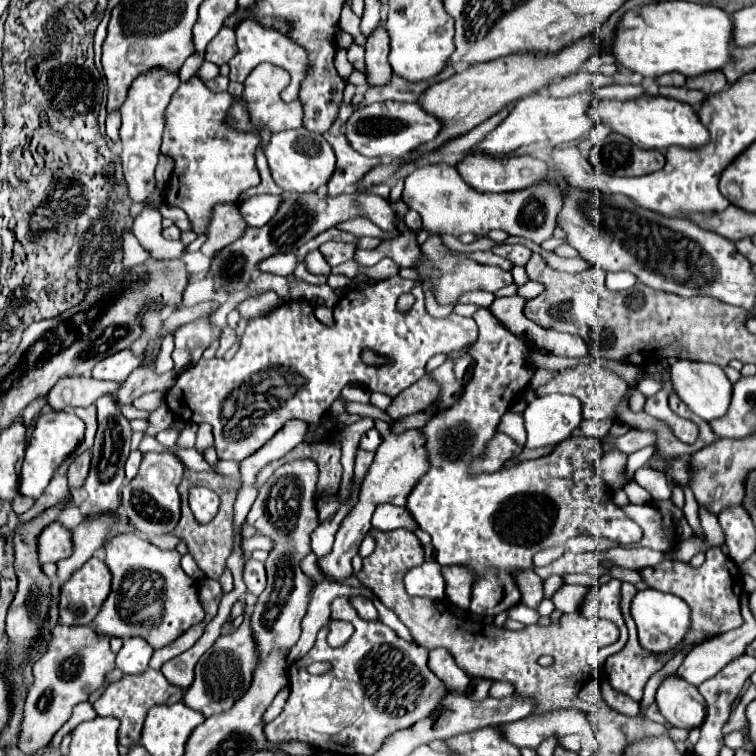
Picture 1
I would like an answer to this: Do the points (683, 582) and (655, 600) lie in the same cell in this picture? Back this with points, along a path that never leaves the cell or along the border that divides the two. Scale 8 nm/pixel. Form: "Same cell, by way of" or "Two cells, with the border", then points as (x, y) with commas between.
Two cells, with the border (650, 588), (674, 594), (674, 596), (684, 600), (690, 607), (690, 627), (680, 646)

